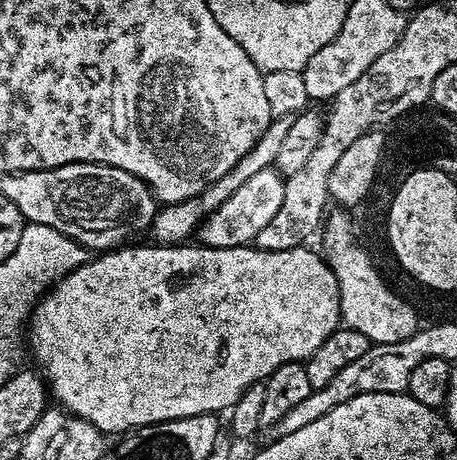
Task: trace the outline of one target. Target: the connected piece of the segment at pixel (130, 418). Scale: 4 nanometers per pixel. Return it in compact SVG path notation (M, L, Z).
M120 245L95 257L89 258L78 269L56 282L55 287L44 292L39 303L32 308L26 324L26 343L32 346L35 366L42 372L42 378L61 408L69 415L90 421L105 433L120 431L128 433L133 429L149 427L151 423L165 423L171 419L224 413L231 409L250 389L250 385L263 383L278 365L306 361L330 337L330 333L341 326L340 294L334 273L319 254L308 251L307 246L281 251L260 251L256 246L247 247L184 247L188 245L151 245L152 247L128 247Z

